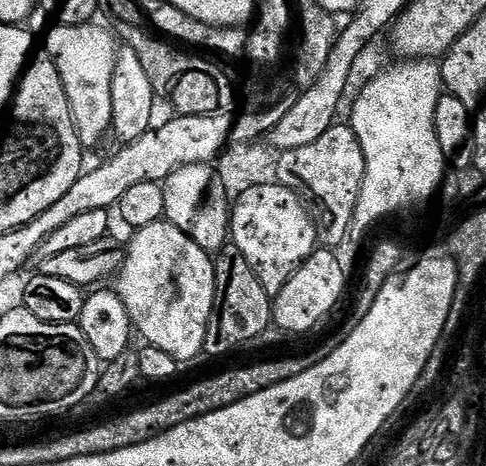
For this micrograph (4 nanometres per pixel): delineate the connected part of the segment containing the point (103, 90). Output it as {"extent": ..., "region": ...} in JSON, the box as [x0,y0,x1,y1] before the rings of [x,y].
{"extent":[44,25,116,148],"region":[[[51,25],[51,30],[46,34],[46,43],[44,42],[46,54],[54,61],[60,72],[60,80],[68,96],[80,144],[84,148],[96,145],[105,136],[106,130],[108,134],[112,126],[112,72],[116,38],[111,31],[110,35],[108,31],[94,25]]]}

